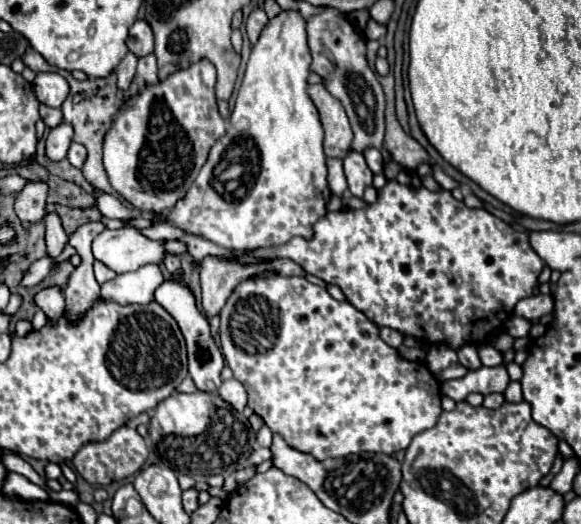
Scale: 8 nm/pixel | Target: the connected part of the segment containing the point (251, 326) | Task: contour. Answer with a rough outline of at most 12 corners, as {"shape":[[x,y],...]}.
{"shape":[[305,277],[247,279],[221,351],[323,461],[395,455],[439,381]]}

